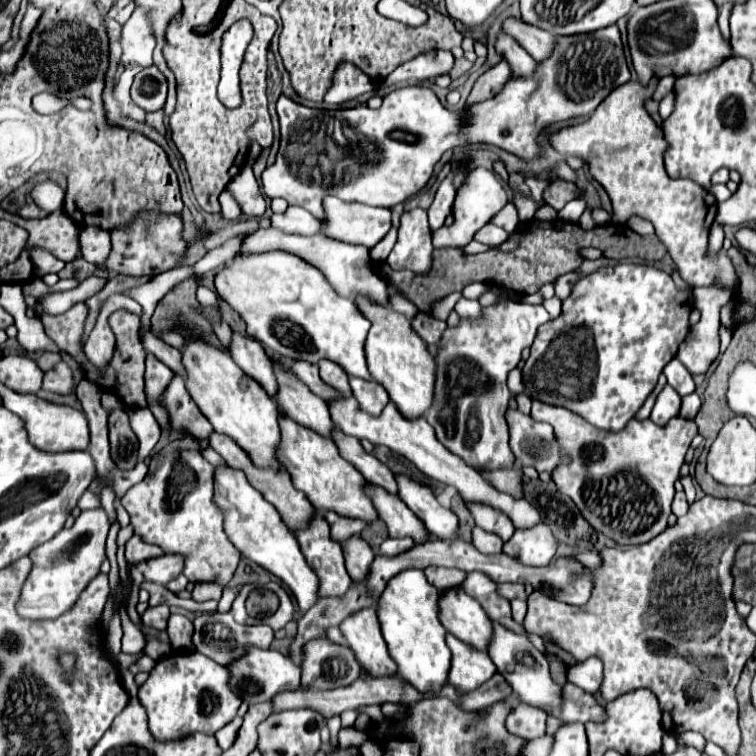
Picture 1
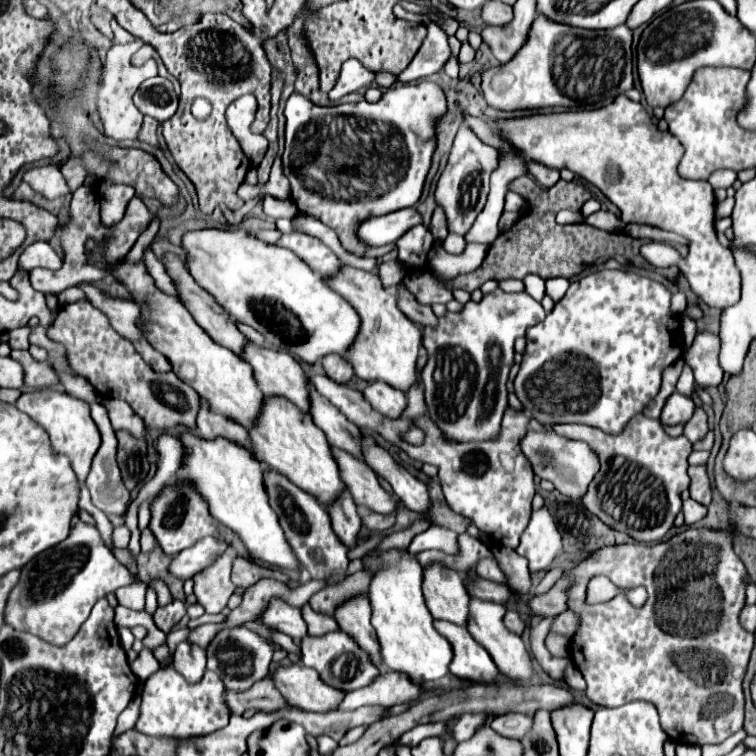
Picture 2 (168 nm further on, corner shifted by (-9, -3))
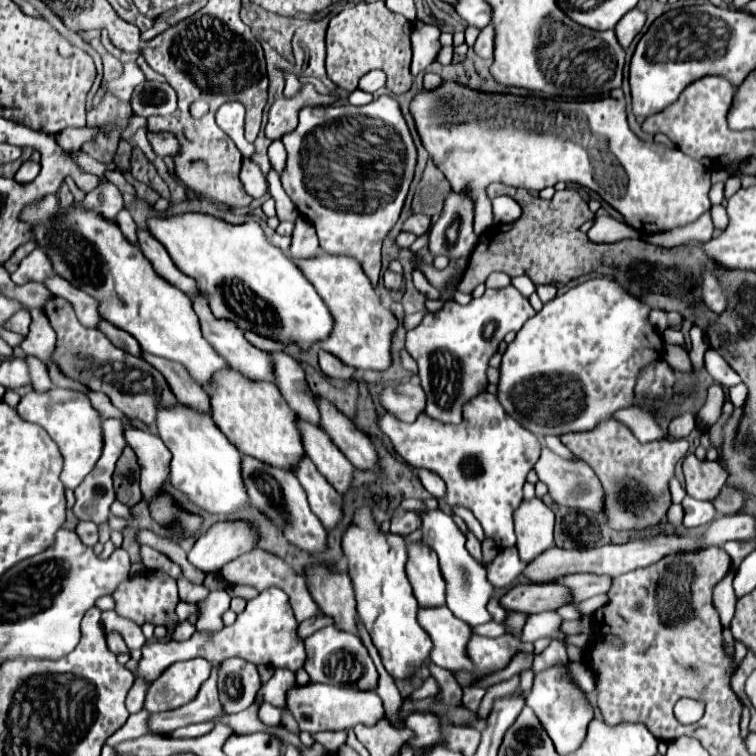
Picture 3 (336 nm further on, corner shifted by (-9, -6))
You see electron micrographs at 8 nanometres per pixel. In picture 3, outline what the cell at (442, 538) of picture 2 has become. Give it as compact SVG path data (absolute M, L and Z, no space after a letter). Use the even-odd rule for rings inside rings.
M406 499L406 501L402 501L402 509L404 511L414 511L414 513L422 515L422 533L424 533L422 543L428 543L428 547L432 547L438 553L440 571L442 571L442 577L444 577L444 583L446 583L446 607L458 619L466 621L470 627L488 623L490 615L486 611L486 603L494 595L494 587L488 583L486 571L482 569L482 565L476 559L472 559L472 555L468 555L468 551L464 547L466 537L456 527L456 523L452 521L452 517L448 513L440 511L440 509L428 511L424 507L424 503L418 501L418 499Z

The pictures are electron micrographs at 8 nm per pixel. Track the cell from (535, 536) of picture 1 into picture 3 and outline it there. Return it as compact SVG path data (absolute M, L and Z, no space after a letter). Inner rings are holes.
M538 497L520 503L514 511L514 527L518 537L516 547L524 563L530 563L536 555L554 545L554 513Z

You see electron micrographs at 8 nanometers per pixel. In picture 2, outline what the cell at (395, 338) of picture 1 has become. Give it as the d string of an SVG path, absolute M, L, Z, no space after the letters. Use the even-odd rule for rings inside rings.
M344 266L340 274L336 274L332 280L328 280L340 296L344 296L356 312L360 312L360 336L356 338L356 344L352 346L352 366L354 374L366 382L386 382L394 388L408 392L418 382L418 350L422 348L422 330L416 328L416 324L398 308L396 294L392 290L382 288L380 278L376 274L356 270L350 266Z

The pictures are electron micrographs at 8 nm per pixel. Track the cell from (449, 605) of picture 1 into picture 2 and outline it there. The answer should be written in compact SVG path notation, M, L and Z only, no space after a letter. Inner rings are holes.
M440 564L424 568L424 596L434 620L468 626L470 596L456 572L440 568Z

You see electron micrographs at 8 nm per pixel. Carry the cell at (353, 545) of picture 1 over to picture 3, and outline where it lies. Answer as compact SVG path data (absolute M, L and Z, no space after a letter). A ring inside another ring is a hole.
M304 457L294 465L294 475L306 491L312 513L318 515L326 529L332 529L342 519L342 497L340 493L318 473L314 463Z

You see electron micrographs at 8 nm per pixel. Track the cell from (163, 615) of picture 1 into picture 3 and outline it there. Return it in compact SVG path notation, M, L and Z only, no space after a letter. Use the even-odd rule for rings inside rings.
M178 603L178 607L176 607L176 613L178 613L178 619L180 621L186 621L190 615L198 615L200 613L200 607L198 607L198 603Z

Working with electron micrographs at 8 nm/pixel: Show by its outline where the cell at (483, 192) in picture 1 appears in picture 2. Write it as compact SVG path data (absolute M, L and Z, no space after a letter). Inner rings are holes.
M620 94L612 104L598 110L538 114L528 118L514 118L498 124L502 136L522 150L524 158L502 156L500 168L490 176L488 202L478 214L476 222L464 236L466 242L492 244L498 234L499 220L504 211L504 196L508 184L526 172L524 160L536 160L550 168L570 168L596 188L600 188L610 202L622 212L624 224L650 224L662 230L676 232L688 240L692 258L682 258L678 268L686 276L690 288L712 308L728 308L740 298L740 272L734 264L732 250L720 248L716 238L716 196L704 180L684 180L676 172L684 156L682 144L670 132L660 132L642 104L632 102Z

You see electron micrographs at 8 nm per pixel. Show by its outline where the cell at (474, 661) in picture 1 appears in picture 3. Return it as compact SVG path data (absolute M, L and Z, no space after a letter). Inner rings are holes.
M446 605L440 607L420 607L418 621L424 631L432 639L430 659L444 669L460 671L468 669L468 657L464 655L464 647L470 639L470 625L460 621Z

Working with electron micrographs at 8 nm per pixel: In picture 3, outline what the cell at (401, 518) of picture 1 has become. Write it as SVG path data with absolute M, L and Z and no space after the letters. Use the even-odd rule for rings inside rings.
M296 419L296 427L302 437L304 453L312 459L316 469L328 479L328 483L338 493L348 491L354 473L352 463L348 463L348 459L340 453L340 449L320 427L306 423L304 419Z

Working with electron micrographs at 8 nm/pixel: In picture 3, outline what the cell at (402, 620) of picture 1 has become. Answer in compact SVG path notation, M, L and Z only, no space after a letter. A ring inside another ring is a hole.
M356 509L350 527L342 535L342 551L348 559L348 575L354 585L356 611L378 649L386 671L394 679L406 679L430 659L432 641L416 619L418 603L408 583L404 565L406 541L394 533L382 533L370 509Z

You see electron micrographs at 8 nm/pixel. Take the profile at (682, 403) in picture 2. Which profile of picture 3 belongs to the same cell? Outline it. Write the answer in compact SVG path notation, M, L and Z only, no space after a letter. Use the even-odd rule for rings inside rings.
M684 413L680 417L676 417L670 427L668 427L668 437L670 439L684 439L688 437L688 433L696 427L696 421L694 421L694 415L692 413Z

